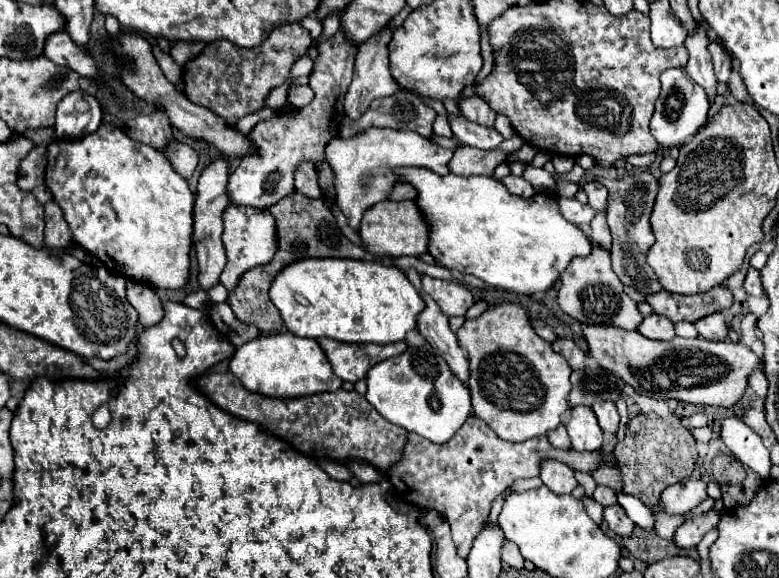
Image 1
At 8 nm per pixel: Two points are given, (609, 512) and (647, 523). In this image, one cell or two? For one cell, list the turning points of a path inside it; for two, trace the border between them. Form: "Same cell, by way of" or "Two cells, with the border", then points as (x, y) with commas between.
Two cells, with the border (617, 502), (624, 508), (626, 515), (628, 515), (628, 517), (630, 517), (630, 519), (632, 519), (632, 521), (634, 521), (634, 523), (637, 526)

